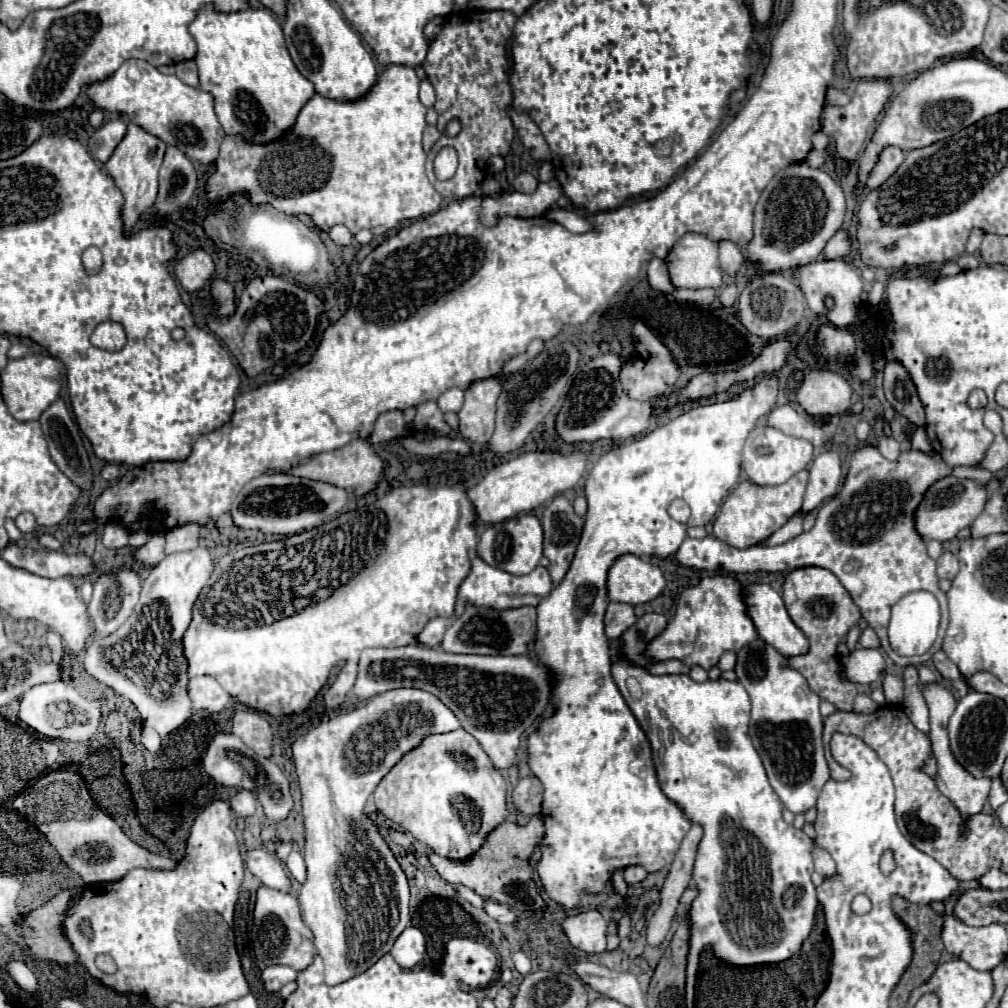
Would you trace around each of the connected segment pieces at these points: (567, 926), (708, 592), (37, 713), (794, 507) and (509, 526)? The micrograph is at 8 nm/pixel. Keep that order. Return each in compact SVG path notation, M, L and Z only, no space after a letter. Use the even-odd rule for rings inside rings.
M583 911L579 915L571 915L561 921L561 929L575 949L585 953L605 951L607 923L599 911Z
M705 577L697 587L689 587L681 593L675 617L669 621L663 637L655 637L655 641L651 641L651 659L679 659L687 667L699 665L709 671L719 663L723 653L737 653L745 643L755 639L757 633L753 621L741 601L741 585L731 577Z
M53 681L35 685L21 697L19 719L45 737L61 739L65 743L83 743L95 739L99 729L99 719L103 715L101 707L103 701L89 701L81 697L73 685L65 681Z
M803 469L795 477L791 477L787 483L775 485L775 487L759 487L751 481L739 483L737 489L723 503L719 517L713 523L715 537L737 549L747 549L747 547L759 545L761 541L771 537L781 525L785 525L795 513L801 511L807 477L809 477L809 471Z
M517 515L513 519L507 519L503 523L495 523L489 525L479 539L479 547L477 547L477 555L489 563L491 567L497 567L501 571L507 571L511 575L527 575L531 573L541 555L543 555L543 531L541 531L541 523L535 515Z

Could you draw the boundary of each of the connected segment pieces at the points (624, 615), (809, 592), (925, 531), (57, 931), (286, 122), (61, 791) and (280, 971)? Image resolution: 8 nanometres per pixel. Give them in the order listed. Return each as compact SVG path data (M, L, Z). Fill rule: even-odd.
M609 601L607 613L605 613L605 633L609 641L621 637L625 629L629 629L633 623L635 623L635 613L631 605Z
M801 567L791 571L783 583L783 601L791 621L809 639L809 651L805 655L787 657L787 665L807 679L809 687L821 697L821 701L833 703L839 711L853 711L857 689L855 683L841 677L837 643L861 619L859 607L853 603L851 595L845 591L841 581L831 571L821 567Z
M943 477L937 483L933 483L927 493L923 495L923 501L915 509L915 529L921 535L923 541L941 541L947 543L957 537L957 533L965 527L969 527L975 517L983 511L983 505L987 501L987 491L981 483L971 479L957 479L957 477ZM947 491L949 491L949 503L947 503Z
M81 887L61 891L43 907L27 913L25 921L25 937L31 953L41 961L57 961L57 963L77 963L77 957L71 945L61 935L61 921L73 897L81 891Z
M207 3L197 11L195 19L189 25L189 33L197 43L195 63L199 67L199 89L213 95L215 113L227 135L243 133L245 137L249 137L249 141L255 143L273 141L295 123L295 117L301 107L315 95L311 81L307 81L293 65L281 25L277 23L275 15L267 9L247 7L225 13L219 11L215 5Z
M73 769L51 771L23 791L15 799L13 807L47 837L47 841L57 849L61 861L71 871L81 875L87 885L117 881L137 867L173 869L177 863L175 859L149 853L133 843L109 815L93 805L87 789L83 787L83 779Z
M269 965L261 975L267 991L279 991L285 983L295 981L295 977L297 977L297 971L293 971L287 965Z

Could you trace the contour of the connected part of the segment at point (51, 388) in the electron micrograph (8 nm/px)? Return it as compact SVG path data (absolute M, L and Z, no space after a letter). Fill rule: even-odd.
M45 351L21 359L11 359L1 373L1 393L13 419L37 421L43 409L47 409L47 405L51 405L57 399L63 385L63 377L65 377L63 363Z

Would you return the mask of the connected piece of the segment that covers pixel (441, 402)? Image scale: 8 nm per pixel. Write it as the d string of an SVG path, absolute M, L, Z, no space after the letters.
M449 389L445 391L439 399L437 399L437 405L441 411L459 411L463 407L463 391L459 389Z

